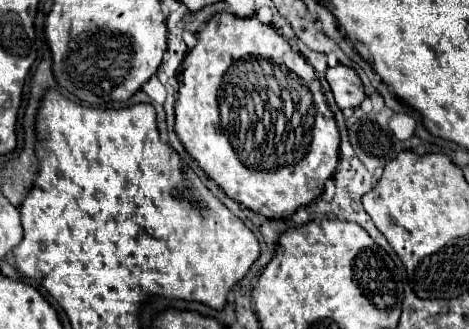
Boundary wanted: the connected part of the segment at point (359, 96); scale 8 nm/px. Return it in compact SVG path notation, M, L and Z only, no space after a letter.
M337 64L333 68L327 68L325 78L327 78L327 82L329 82L331 90L333 90L335 102L337 102L337 106L341 110L357 108L365 100L363 82L361 82L359 74L353 68Z

